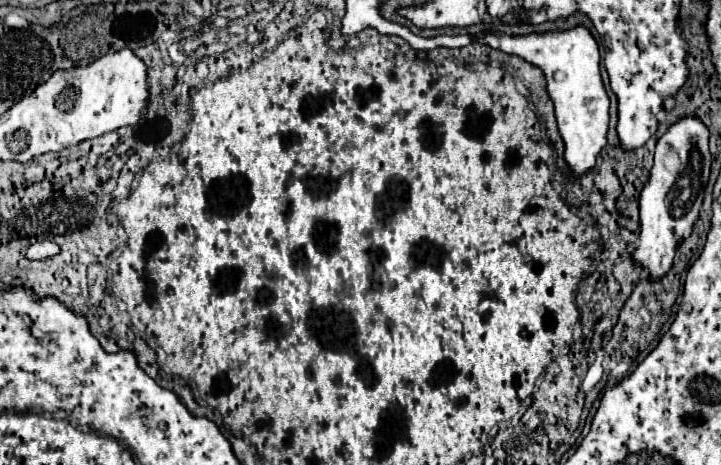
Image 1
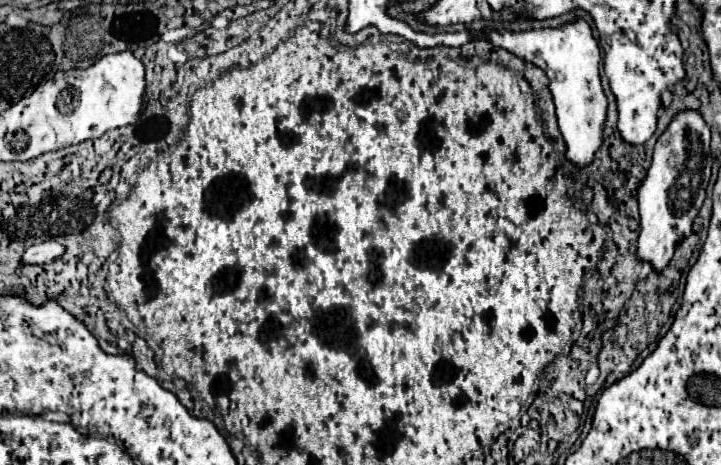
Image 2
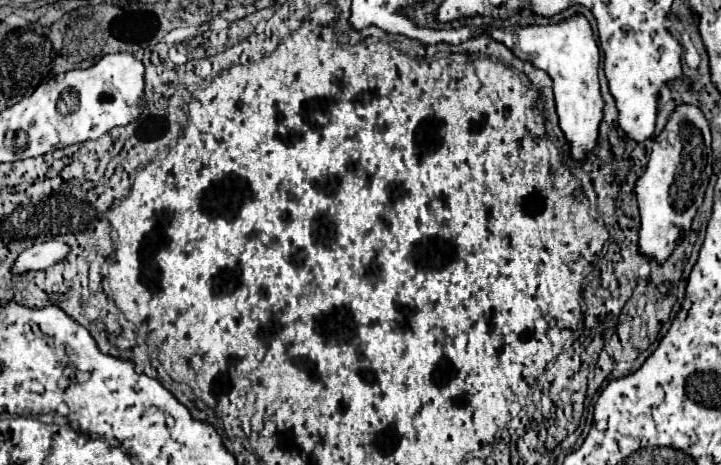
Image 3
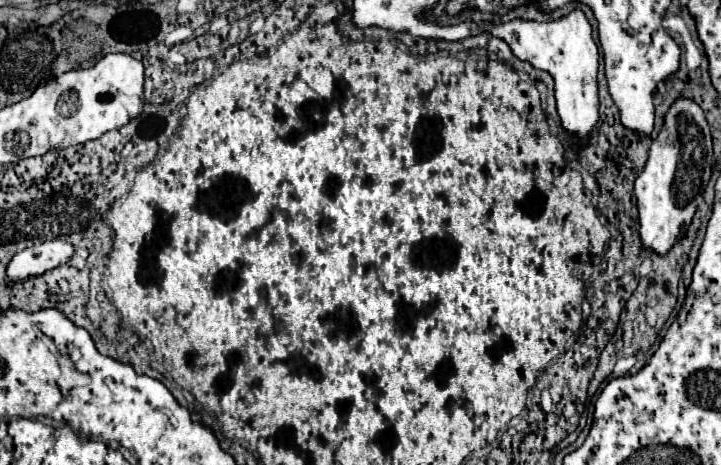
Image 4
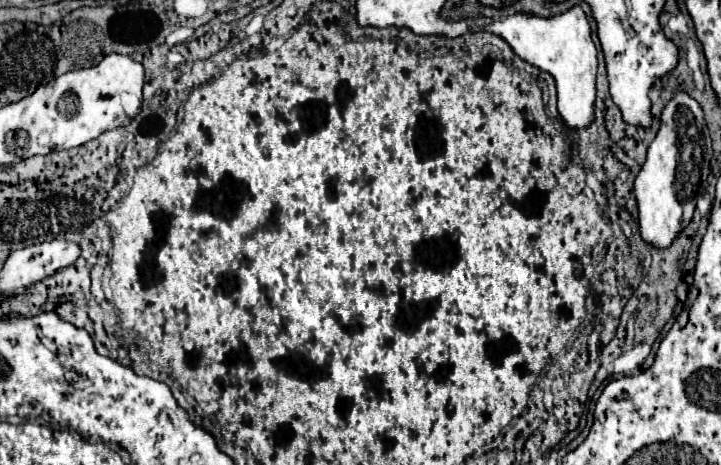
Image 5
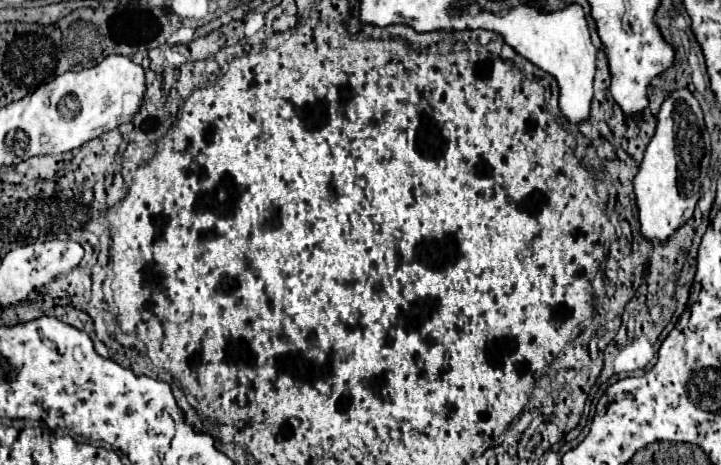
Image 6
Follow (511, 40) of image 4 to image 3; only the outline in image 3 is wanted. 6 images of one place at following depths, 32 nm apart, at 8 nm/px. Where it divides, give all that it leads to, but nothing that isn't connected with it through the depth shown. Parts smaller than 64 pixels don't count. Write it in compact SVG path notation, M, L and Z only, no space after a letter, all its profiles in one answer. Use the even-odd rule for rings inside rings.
M576 14L560 24L550 26L526 26L526 28L492 28L498 32L500 44L512 50L514 56L534 64L536 68L548 72L552 78L552 90L556 100L556 112L560 128L570 144L570 158L584 162L588 154L598 146L598 130L604 118L604 98L598 82L600 50L594 42L592 28L582 14Z

